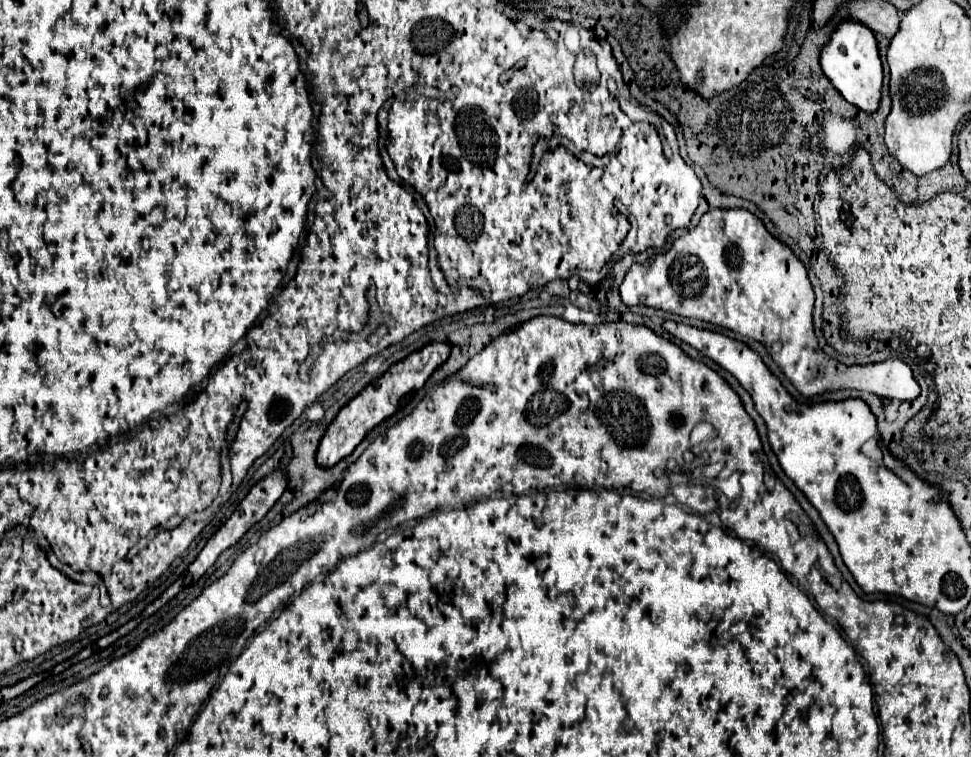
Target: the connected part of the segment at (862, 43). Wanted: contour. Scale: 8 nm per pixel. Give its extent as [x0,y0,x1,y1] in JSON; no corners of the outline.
[820,21,884,113]

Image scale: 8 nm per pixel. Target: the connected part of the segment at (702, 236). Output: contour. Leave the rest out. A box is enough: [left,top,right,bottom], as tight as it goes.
[620,209,920,401]

